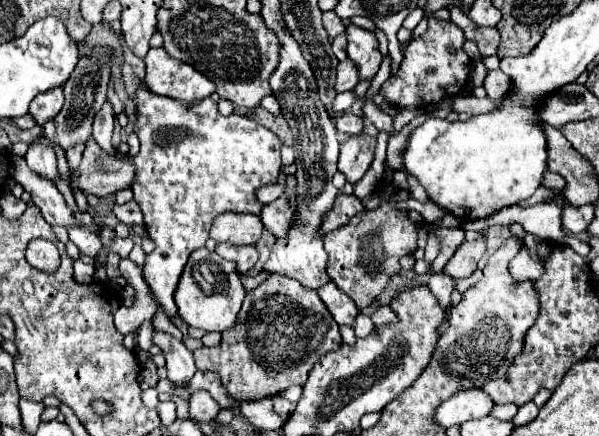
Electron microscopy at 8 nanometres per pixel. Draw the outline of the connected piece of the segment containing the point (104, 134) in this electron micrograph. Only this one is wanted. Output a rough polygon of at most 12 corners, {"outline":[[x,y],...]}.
{"outline":[[111,103],[95,115],[93,139],[111,157],[125,161],[111,145],[113,123]]}

